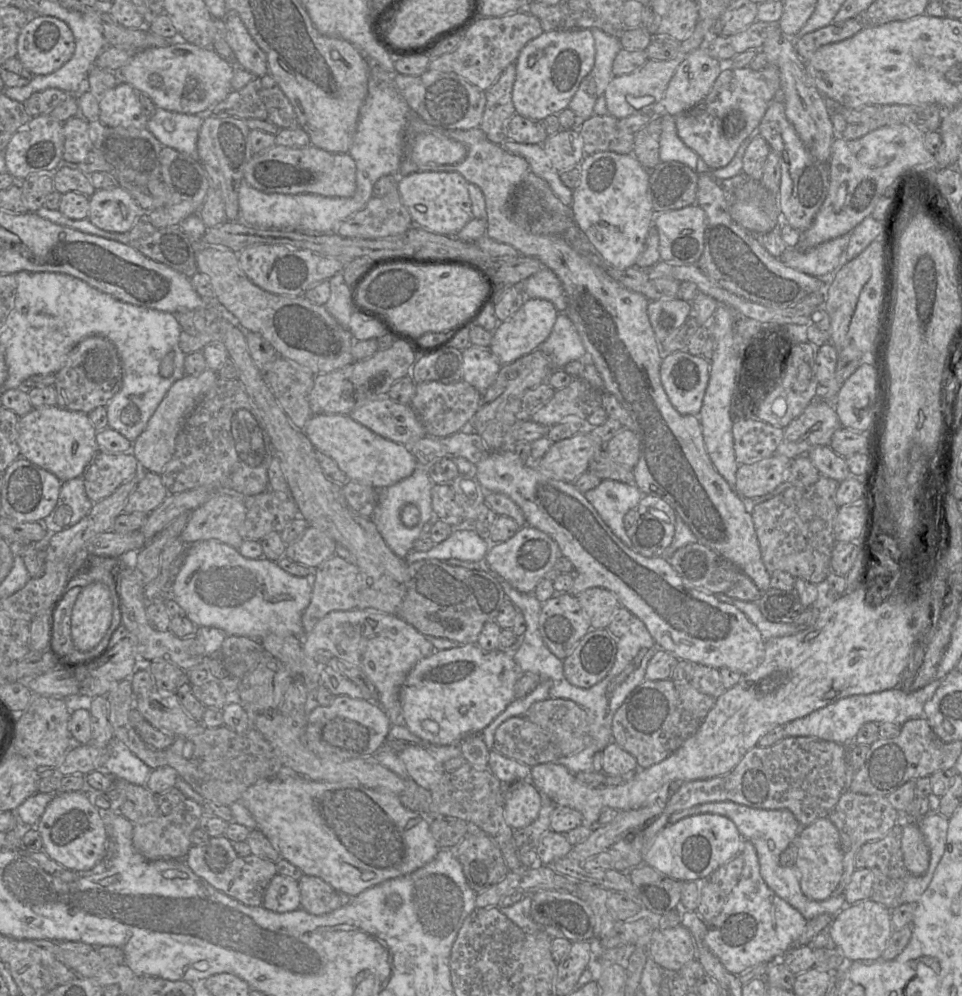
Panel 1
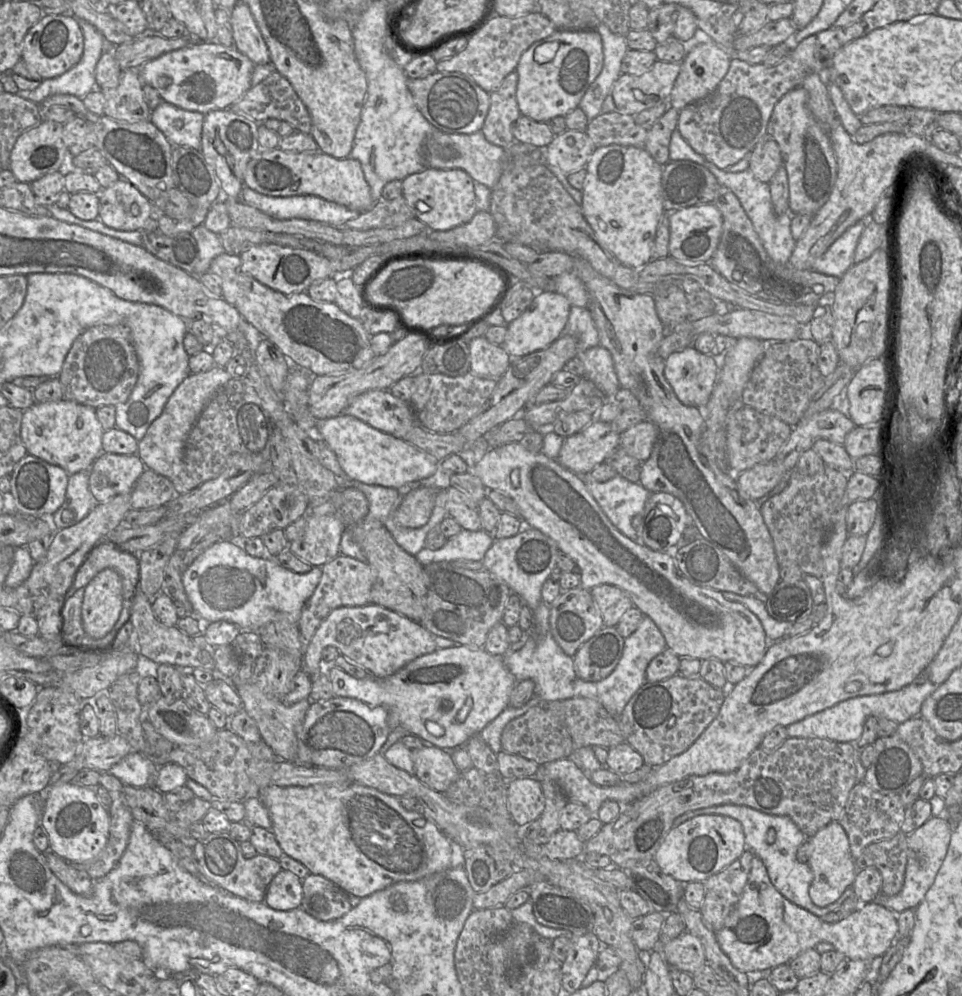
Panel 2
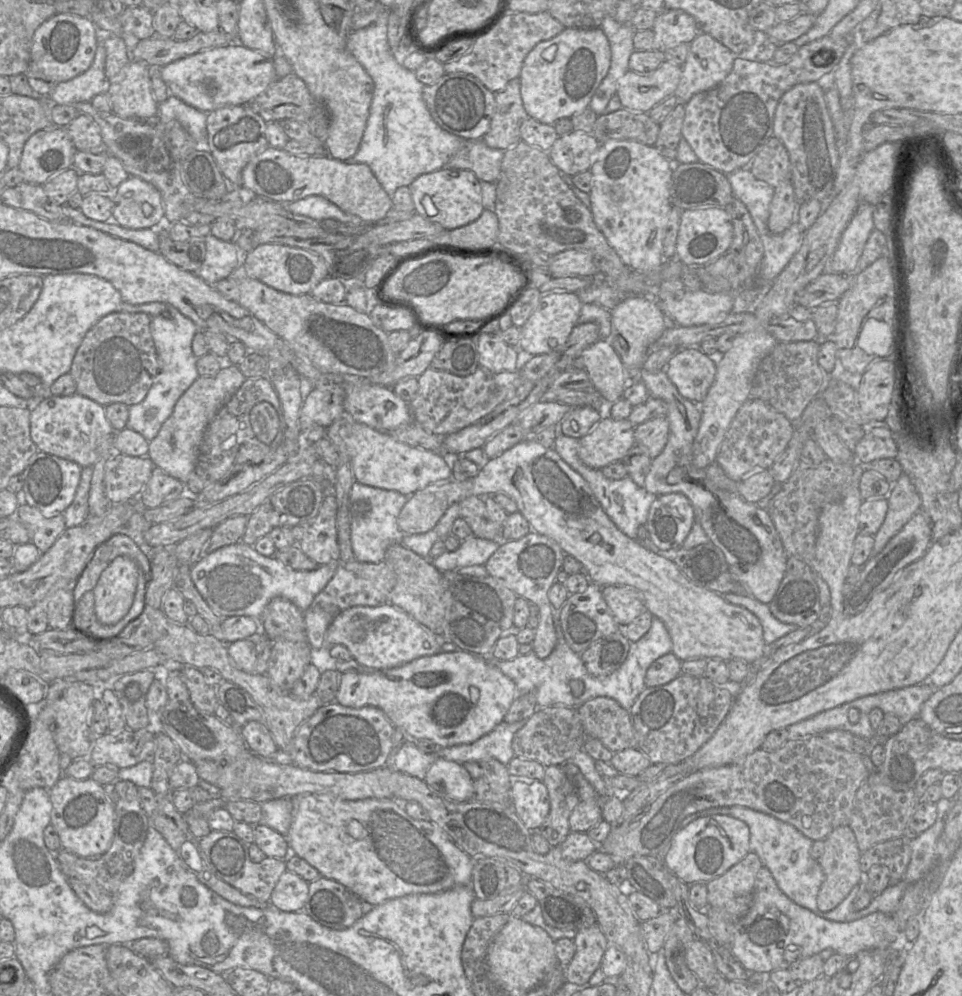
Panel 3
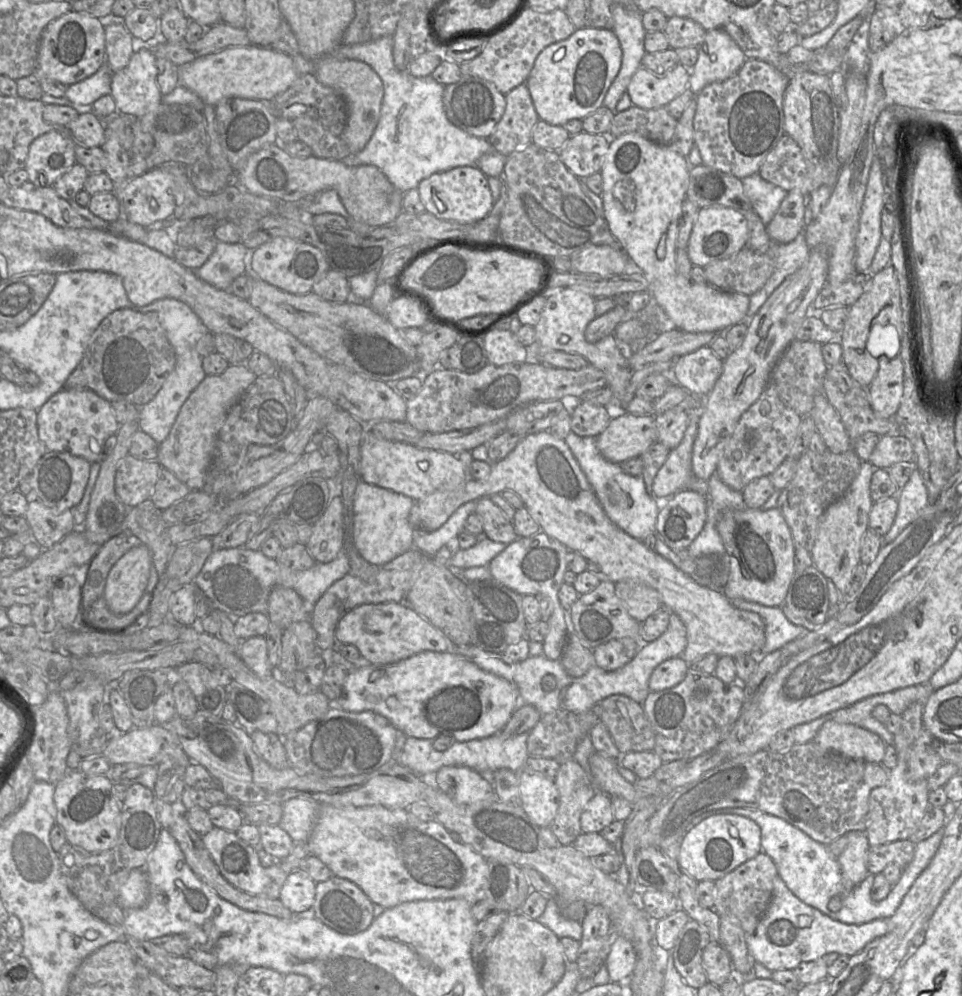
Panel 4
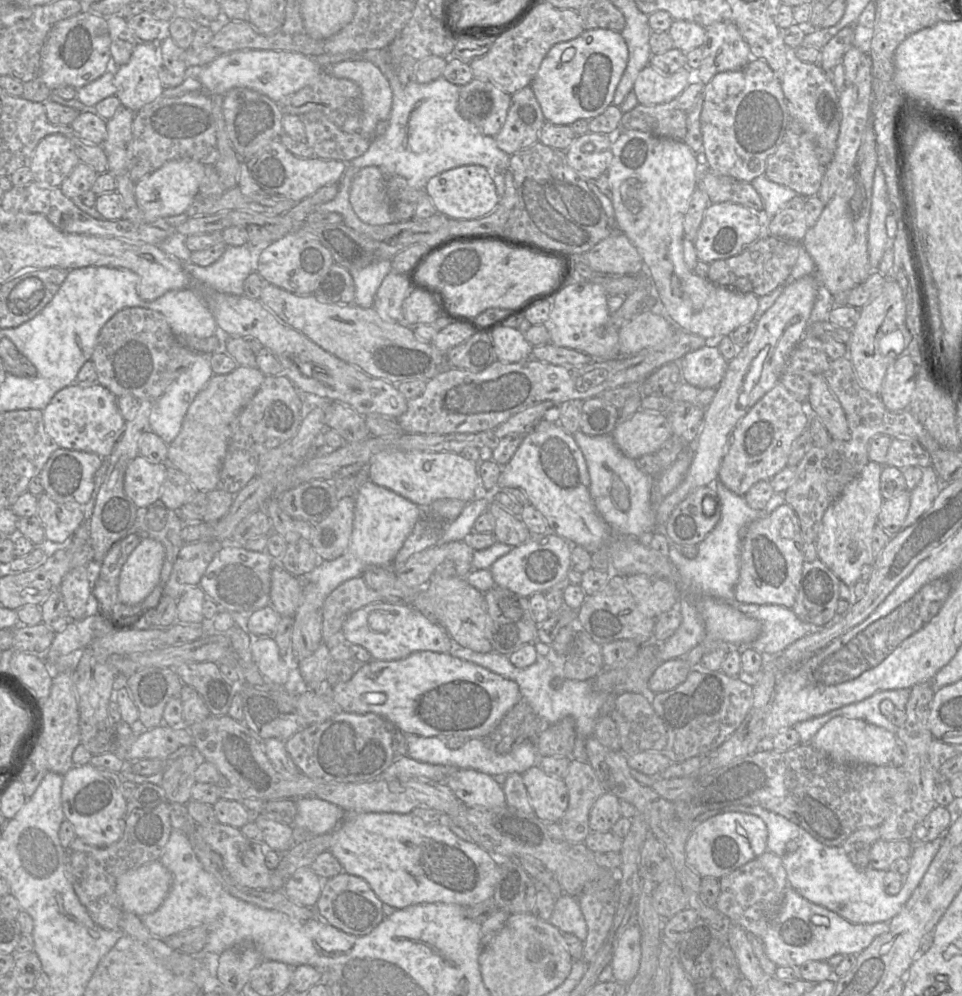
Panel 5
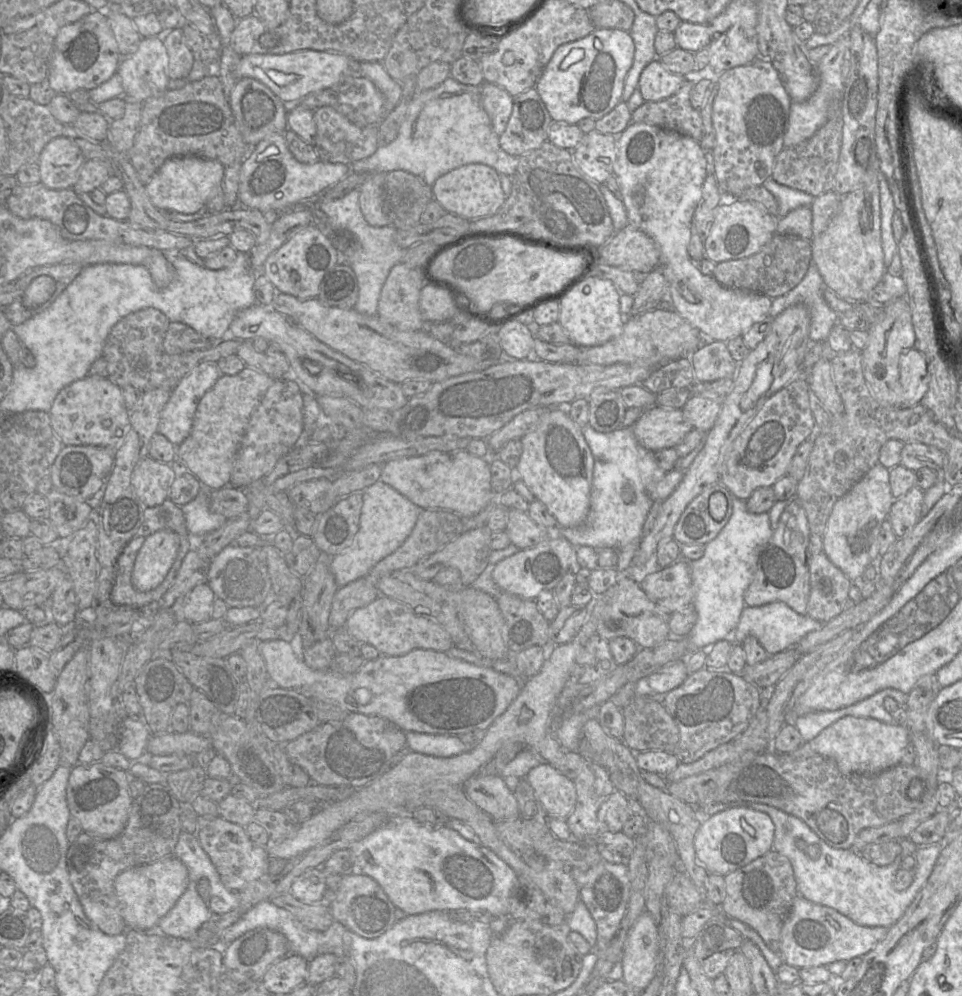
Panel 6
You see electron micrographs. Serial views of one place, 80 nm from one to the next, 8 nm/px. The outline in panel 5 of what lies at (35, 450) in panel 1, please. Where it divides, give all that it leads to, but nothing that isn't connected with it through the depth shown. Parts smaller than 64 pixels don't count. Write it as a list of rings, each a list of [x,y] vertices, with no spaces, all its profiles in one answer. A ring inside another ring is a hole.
[[[98,382],[73,383],[58,391],[42,410],[45,430],[59,448],[91,452],[107,458],[126,423],[118,409],[117,398]]]

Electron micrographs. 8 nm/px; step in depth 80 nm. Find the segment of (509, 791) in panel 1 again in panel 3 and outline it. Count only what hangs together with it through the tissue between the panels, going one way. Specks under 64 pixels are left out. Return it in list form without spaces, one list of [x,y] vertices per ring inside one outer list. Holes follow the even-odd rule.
[[[511,778],[511,802],[528,829],[539,828],[550,811],[549,794],[545,784],[533,778]]]

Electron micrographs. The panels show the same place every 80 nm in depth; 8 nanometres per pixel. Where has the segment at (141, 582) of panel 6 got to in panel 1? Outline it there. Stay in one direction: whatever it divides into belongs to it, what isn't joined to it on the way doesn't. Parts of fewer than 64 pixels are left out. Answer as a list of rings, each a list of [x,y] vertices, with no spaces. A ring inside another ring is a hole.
[[[102,583],[83,588],[71,614],[71,638],[80,652],[92,650],[104,637],[112,621],[112,599]]]

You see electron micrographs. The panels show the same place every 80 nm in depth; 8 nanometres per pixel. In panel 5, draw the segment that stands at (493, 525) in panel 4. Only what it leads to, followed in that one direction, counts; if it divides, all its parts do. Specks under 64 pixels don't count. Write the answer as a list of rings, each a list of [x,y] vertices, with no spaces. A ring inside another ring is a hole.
[[[491,502],[488,511],[494,516],[496,521],[493,534],[497,542],[516,547],[533,537],[533,534],[520,517],[510,514],[497,503]]]

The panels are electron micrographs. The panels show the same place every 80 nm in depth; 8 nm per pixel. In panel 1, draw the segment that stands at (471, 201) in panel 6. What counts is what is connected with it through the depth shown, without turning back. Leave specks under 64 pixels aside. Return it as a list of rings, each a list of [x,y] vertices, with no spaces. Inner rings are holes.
[[[413,172],[397,177],[397,189],[402,203],[414,224],[436,234],[456,236],[473,218],[468,181],[458,172]]]

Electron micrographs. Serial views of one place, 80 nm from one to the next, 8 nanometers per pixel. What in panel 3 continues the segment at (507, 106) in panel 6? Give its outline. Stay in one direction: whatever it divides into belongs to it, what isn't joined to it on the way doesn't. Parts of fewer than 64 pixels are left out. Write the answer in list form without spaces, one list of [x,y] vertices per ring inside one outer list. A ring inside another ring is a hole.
[[[463,72],[445,73],[435,84],[425,85],[423,100],[433,120],[445,131],[466,140],[483,139],[490,128],[495,93],[478,78]]]

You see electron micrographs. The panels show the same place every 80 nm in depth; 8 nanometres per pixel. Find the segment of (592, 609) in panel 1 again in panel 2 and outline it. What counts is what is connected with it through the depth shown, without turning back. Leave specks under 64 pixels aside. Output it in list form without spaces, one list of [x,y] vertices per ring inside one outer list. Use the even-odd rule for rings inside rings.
[[[601,584],[591,588],[590,593],[600,610],[604,627],[615,627],[622,615],[634,607],[630,596],[614,585]]]

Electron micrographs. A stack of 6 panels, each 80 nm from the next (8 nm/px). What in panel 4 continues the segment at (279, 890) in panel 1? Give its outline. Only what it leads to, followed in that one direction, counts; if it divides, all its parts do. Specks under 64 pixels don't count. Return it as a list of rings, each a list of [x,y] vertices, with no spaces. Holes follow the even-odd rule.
[[[295,870],[287,875],[278,899],[293,914],[299,914],[311,909],[315,891],[316,882],[302,870]]]

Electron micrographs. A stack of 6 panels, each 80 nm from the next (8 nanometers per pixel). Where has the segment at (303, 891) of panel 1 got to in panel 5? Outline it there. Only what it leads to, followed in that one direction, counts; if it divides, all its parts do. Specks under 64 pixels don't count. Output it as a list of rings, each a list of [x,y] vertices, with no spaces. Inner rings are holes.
[[[345,872],[323,881],[320,897],[313,908],[321,920],[356,936],[371,933],[388,914],[392,913],[392,909],[385,907],[366,880]]]

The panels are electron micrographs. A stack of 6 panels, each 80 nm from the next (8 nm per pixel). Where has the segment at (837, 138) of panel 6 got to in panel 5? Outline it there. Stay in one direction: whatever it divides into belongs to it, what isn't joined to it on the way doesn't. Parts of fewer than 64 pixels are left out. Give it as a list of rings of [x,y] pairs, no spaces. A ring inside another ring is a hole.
[[[786,129],[782,142],[777,150],[768,157],[765,176],[771,181],[789,187],[799,195],[812,197],[817,195],[826,166],[823,166],[816,154],[816,144],[807,133],[796,133]]]

